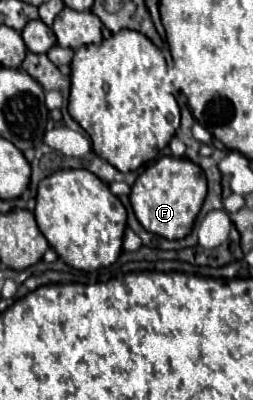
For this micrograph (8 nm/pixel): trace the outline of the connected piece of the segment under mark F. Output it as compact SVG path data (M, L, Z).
M160 157L132 185L130 203L136 219L146 231L166 239L184 239L194 225L194 219L206 197L204 171L184 157Z

